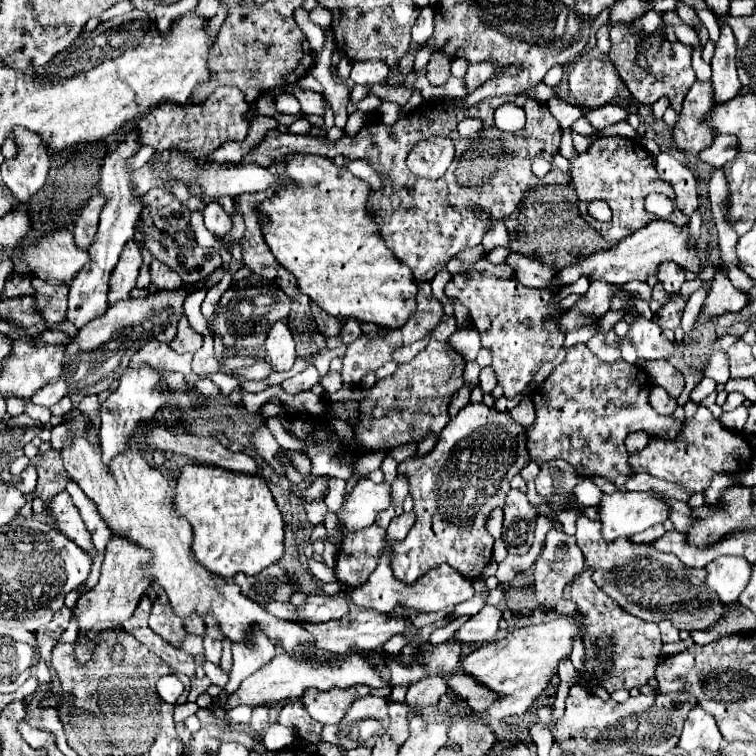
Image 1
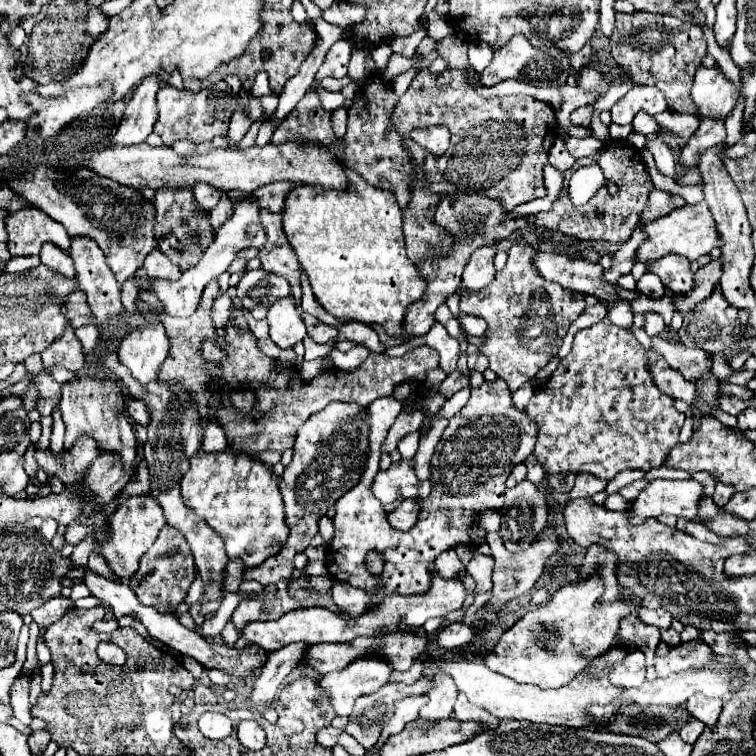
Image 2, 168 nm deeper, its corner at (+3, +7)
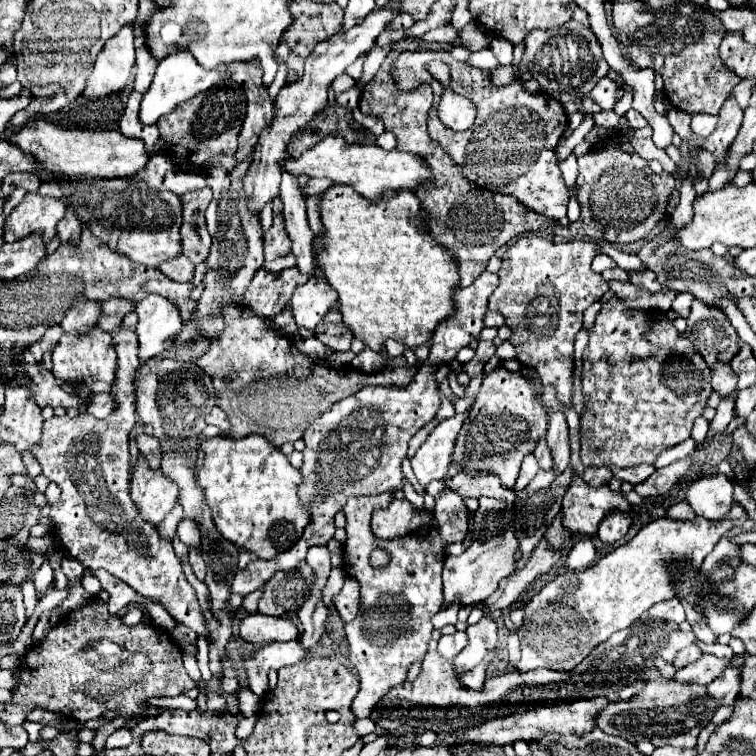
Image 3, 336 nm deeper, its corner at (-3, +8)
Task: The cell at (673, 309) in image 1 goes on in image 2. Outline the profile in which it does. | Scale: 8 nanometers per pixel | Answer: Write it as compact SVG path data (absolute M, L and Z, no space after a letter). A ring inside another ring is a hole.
M713 259L707 265L703 265L703 269L695 273L695 289L677 301L677 311L681 311L685 315L687 311L691 311L691 307L695 307L697 303L711 297L711 291L715 287L719 287L721 269L723 269L721 259Z

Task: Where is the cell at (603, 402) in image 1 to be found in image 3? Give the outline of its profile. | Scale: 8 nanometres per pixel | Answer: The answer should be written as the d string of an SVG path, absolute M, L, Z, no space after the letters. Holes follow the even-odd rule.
M611 298L603 304L595 326L589 330L589 344L583 352L581 374L581 388L585 396L585 412L581 416L581 462L585 468L631 468L643 462L653 464L663 450L677 446L691 436L693 420L701 416L707 406L707 398L713 392L709 388L709 368L695 346L687 338L679 338L675 350L649 344L643 338L647 318L647 312L625 308L621 300Z

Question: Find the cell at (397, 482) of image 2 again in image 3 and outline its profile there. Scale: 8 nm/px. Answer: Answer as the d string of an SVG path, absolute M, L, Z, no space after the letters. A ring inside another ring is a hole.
M467 412L455 414L453 418L439 422L435 426L435 430L429 434L429 438L425 440L425 444L411 458L415 478L423 488L431 480L445 478L447 468L451 464L455 438L457 438L457 432L461 430L461 424L465 422L465 418L467 418Z

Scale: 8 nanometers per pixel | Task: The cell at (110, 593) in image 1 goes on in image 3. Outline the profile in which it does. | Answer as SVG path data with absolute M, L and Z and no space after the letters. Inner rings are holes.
M139 458L131 478L131 500L143 520L159 524L177 502L177 484L169 484L159 470L151 470L145 458Z

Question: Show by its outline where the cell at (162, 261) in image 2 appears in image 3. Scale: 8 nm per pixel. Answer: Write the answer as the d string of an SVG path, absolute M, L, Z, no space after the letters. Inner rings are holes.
M175 256L171 260L165 260L159 270L171 278L171 280L177 280L177 282L189 282L193 278L193 272L195 272L195 266L191 264L189 258L185 256Z

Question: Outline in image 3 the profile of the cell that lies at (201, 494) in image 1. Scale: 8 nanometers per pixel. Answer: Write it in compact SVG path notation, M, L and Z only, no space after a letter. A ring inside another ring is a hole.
M249 434L241 440L229 440L227 436L209 438L201 444L201 450L205 452L203 466L197 474L197 482L203 488L205 500L213 512L213 522L217 530L235 546L253 552L261 560L273 560L277 554L289 550L305 530L305 524L309 524L309 512L301 508L295 484L301 482L299 470L295 470L287 456L275 446L271 446L263 436Z

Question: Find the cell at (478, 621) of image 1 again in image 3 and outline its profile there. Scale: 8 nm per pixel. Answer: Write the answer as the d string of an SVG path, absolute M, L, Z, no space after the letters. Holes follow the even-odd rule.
M455 632L455 634L451 634L451 636L441 636L437 650L441 652L441 656L445 656L447 660L451 660L457 652L463 650L465 644L467 644L465 632Z

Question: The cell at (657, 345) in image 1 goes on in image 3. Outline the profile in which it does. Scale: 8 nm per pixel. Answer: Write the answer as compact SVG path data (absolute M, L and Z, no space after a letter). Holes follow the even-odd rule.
M715 362L713 368L709 368L709 370L711 370L711 386L721 396L727 396L737 388L737 376L729 368L729 364L717 364Z

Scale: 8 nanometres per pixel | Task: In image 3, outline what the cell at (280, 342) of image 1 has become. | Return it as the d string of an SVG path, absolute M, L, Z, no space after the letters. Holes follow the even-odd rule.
M319 278L317 282L309 280L295 288L291 298L291 310L297 326L307 330L315 330L321 322L321 316L329 312L329 308L337 302L337 294L329 288L329 284Z

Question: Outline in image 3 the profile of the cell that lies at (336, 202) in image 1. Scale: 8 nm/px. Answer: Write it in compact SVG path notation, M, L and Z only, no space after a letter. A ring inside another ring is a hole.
M331 186L319 198L323 234L315 242L317 268L329 286L339 296L339 310L343 324L367 344L379 350L387 338L403 342L411 348L429 342L435 326L453 314L453 292L459 280L453 254L443 250L427 236L425 226L419 224L419 200L411 190L389 190L379 200L365 200L349 186Z

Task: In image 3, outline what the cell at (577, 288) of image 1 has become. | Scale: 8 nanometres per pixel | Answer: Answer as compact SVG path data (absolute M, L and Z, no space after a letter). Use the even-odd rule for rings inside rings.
M603 254L597 255L591 264L592 270L598 274L603 273L606 269L614 268L616 266L616 263L611 257Z

